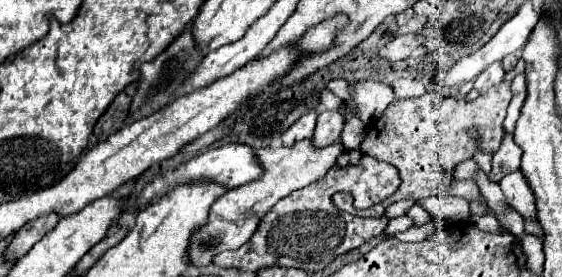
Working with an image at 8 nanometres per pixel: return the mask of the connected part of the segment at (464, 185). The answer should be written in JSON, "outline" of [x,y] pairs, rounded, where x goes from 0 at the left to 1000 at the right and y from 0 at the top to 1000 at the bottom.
{"outline":[[[808,650],[802,675],[802,700],[838,726],[854,711],[856,697],[849,664],[842,653]]]}

